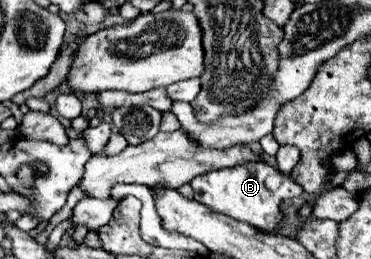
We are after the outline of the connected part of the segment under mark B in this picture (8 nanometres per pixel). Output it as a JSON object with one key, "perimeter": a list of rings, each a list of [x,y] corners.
{"perimeter":[[[256,162],[256,164],[246,164],[246,166],[238,166],[232,170],[214,170],[202,176],[196,176],[192,182],[194,188],[194,198],[208,206],[210,210],[218,212],[218,214],[226,214],[234,220],[240,222],[248,222],[250,226],[262,230],[262,232],[274,232],[280,222],[284,220],[284,212],[282,212],[282,200],[294,198],[298,196],[302,190],[298,184],[292,182],[290,176],[278,172],[276,168],[272,168],[266,162]]]}

